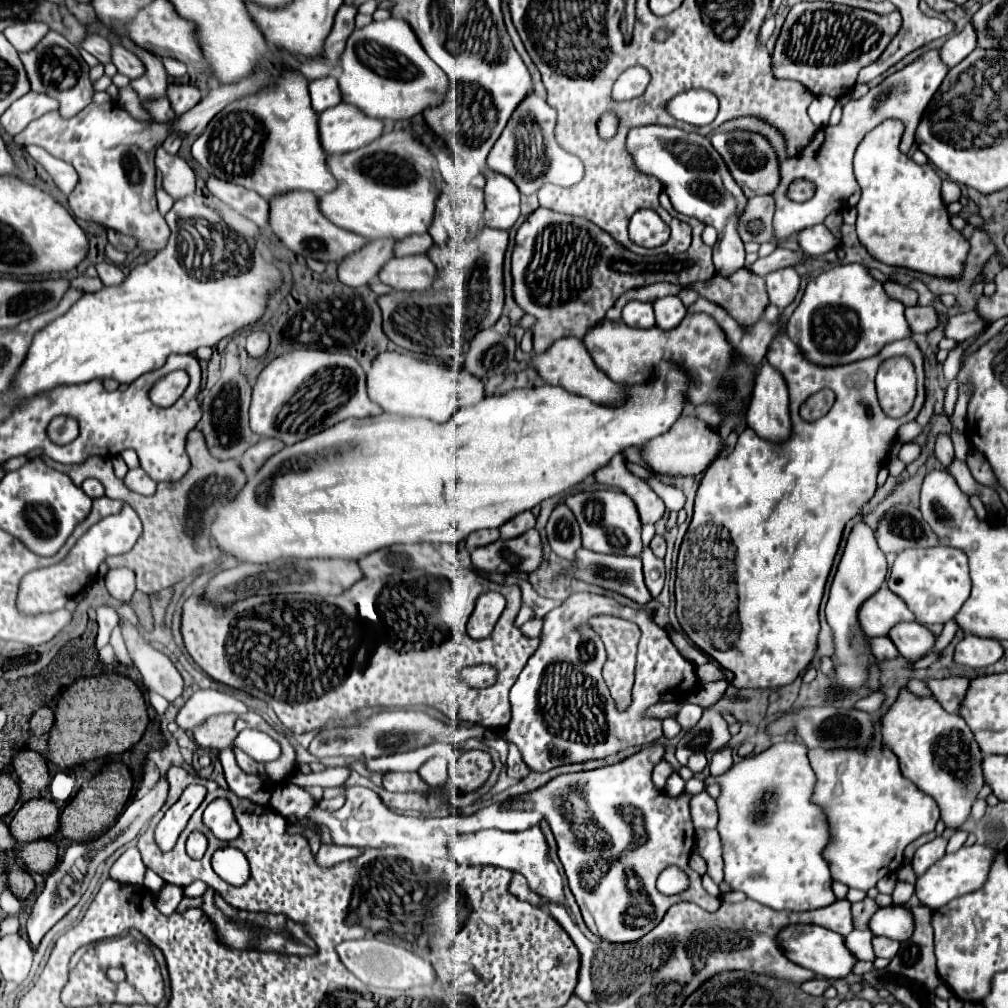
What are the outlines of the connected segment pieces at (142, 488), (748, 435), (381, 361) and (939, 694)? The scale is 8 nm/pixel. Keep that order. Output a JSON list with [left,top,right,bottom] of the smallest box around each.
[[123,468,157,496],[675,336,925,690],[367,352,485,422],[927,678,967,712]]

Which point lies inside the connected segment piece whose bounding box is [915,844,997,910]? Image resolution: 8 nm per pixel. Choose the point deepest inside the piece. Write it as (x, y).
(964, 871)

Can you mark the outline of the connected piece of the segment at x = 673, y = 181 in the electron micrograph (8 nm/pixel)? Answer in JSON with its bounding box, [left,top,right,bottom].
[625,124,745,276]

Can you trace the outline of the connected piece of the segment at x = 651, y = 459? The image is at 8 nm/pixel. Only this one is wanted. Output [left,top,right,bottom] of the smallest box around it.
[643,416,723,478]

